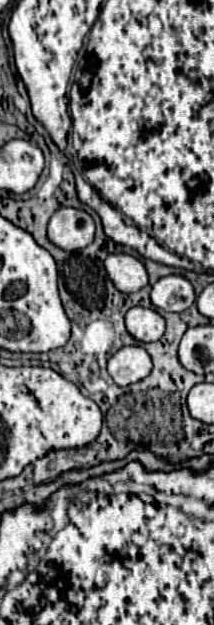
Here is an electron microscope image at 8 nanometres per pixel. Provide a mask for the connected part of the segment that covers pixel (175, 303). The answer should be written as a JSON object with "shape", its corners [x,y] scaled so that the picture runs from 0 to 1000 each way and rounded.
{"shape":[[[846,440],[752,443],[706,462],[706,485],[762,498],[855,501],[911,482],[902,456]]]}

